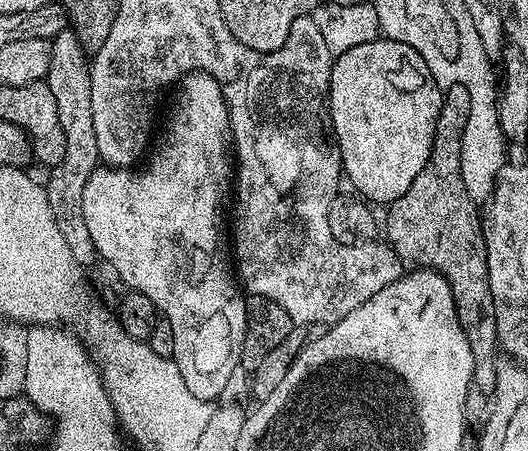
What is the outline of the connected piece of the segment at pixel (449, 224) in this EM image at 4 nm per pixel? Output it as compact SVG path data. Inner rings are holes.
M448 86L443 95L441 112L437 116L437 124L433 132L433 144L429 152L429 160L425 160L425 168L417 172L417 180L409 184L409 192L397 201L390 203L387 214L387 235L389 243L400 260L406 260L419 268L436 270L449 284L449 292L453 292L453 304L457 308L457 320L465 332L465 340L469 340L469 348L473 352L474 389L480 390L483 396L489 396L497 384L497 368L495 363L500 353L497 340L497 326L493 316L493 296L489 292L489 268L487 253L483 239L481 214L476 203L471 201L465 188L465 180L461 180L461 140L465 136L465 124L469 124L469 92L463 86Z

